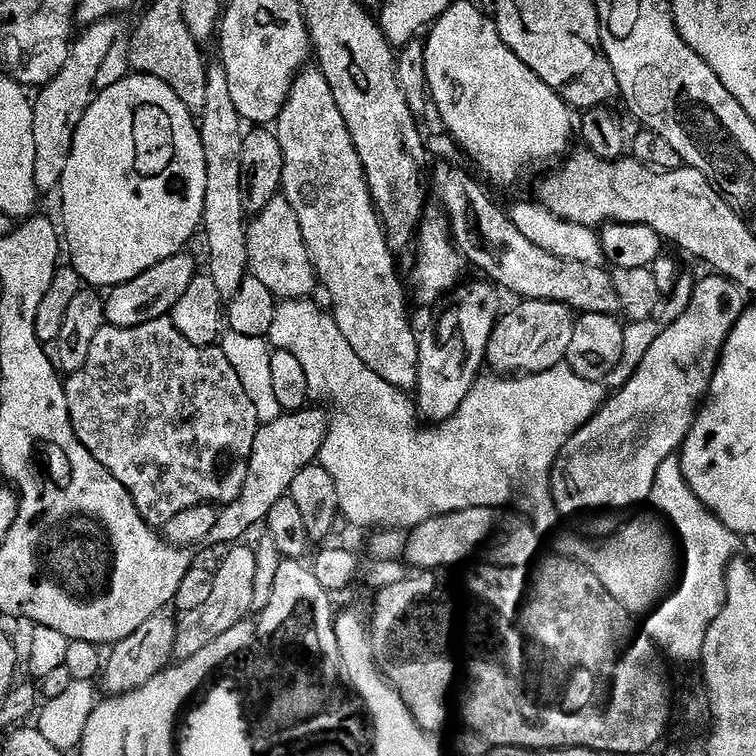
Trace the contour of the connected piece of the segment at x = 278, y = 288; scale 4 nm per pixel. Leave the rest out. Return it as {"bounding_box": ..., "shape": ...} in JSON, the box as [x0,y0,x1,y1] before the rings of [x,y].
{"bounding_box":[246,194,318,301],"shape":[[[278,194],[261,212],[251,217],[246,250],[250,275],[273,292],[277,301],[302,300],[311,297],[312,291],[318,288],[316,268],[302,238],[302,226],[298,226],[298,218],[283,194]]]}

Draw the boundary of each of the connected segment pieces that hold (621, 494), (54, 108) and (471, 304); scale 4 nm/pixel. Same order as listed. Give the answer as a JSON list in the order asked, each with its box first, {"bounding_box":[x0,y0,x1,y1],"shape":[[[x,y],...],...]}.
[{"bounding_box":[552,274,746,516],"shape":[[[708,274],[705,280],[697,279],[695,281],[690,306],[679,316],[677,320],[671,321],[668,329],[649,346],[644,352],[644,357],[640,360],[640,365],[632,372],[632,377],[624,384],[621,392],[616,392],[607,397],[600,408],[590,417],[583,426],[581,426],[573,436],[564,441],[562,450],[556,453],[556,461],[552,467],[552,501],[556,507],[557,513],[564,516],[592,516],[595,512],[620,512],[623,508],[632,508],[635,504],[644,504],[648,496],[652,493],[654,478],[658,474],[658,466],[670,456],[675,456],[680,449],[684,447],[684,439],[690,434],[690,430],[696,421],[696,414],[701,407],[702,401],[707,397],[708,388],[713,384],[716,375],[716,369],[720,363],[721,355],[724,351],[724,343],[731,336],[738,318],[744,313],[746,307],[746,296],[740,287],[734,281],[727,280],[725,276],[719,274]]]},{"bounding_box":[32,18,125,193],"shape":[[[113,18],[87,25],[83,29],[84,36],[79,35],[75,39],[66,58],[66,66],[58,70],[58,74],[49,84],[39,89],[37,96],[40,97],[35,97],[32,113],[34,114],[34,182],[37,193],[55,193],[59,189],[62,174],[66,174],[66,162],[70,158],[70,150],[74,146],[74,134],[94,99],[98,70],[102,67],[106,54],[110,54],[110,46],[114,46],[125,35],[120,23],[119,19]]]},{"bounding_box":[414,278,502,424],"shape":[[[479,278],[473,284],[464,282],[451,293],[450,301],[452,305],[441,314],[433,326],[432,332],[428,332],[419,337],[420,345],[418,346],[418,374],[416,375],[416,386],[414,395],[416,395],[416,408],[420,411],[419,419],[432,424],[440,424],[443,420],[449,420],[466,402],[466,394],[475,386],[478,377],[481,375],[480,367],[484,364],[484,355],[487,354],[488,348],[492,344],[492,332],[496,328],[496,322],[502,315],[500,308],[500,296],[496,284],[489,282],[487,279]]]}]

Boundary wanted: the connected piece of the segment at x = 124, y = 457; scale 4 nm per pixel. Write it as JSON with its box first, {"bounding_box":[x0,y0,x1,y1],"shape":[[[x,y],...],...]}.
{"bounding_box":[64,316,262,526],"shape":[[[168,316],[133,328],[102,327],[90,345],[84,368],[78,369],[67,377],[64,393],[69,402],[69,416],[72,419],[74,434],[93,458],[97,459],[118,482],[122,482],[122,486],[132,495],[138,514],[147,524],[162,526],[170,518],[174,518],[174,514],[182,514],[182,510],[196,508],[199,504],[216,502],[212,500],[228,502],[242,490],[246,482],[247,462],[252,454],[256,430],[262,423],[254,410],[254,402],[250,402],[250,394],[246,394],[242,386],[242,378],[238,378],[238,370],[230,366],[230,358],[226,358],[224,351],[219,346],[206,348],[194,346],[176,329],[174,322]]]}

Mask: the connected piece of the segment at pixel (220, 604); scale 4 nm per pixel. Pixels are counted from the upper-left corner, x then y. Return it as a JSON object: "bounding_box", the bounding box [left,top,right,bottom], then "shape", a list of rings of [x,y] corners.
{"bounding_box":[173,546,256,661],"shape":[[[244,546],[229,547],[227,549],[229,552],[221,558],[220,565],[215,566],[212,573],[213,589],[210,598],[198,609],[183,613],[175,621],[176,641],[173,644],[173,650],[177,661],[198,654],[198,650],[202,650],[202,646],[210,646],[210,642],[214,642],[214,638],[218,638],[218,634],[226,634],[226,630],[230,630],[230,626],[249,619],[254,602],[256,553],[251,547],[240,547]]]}

